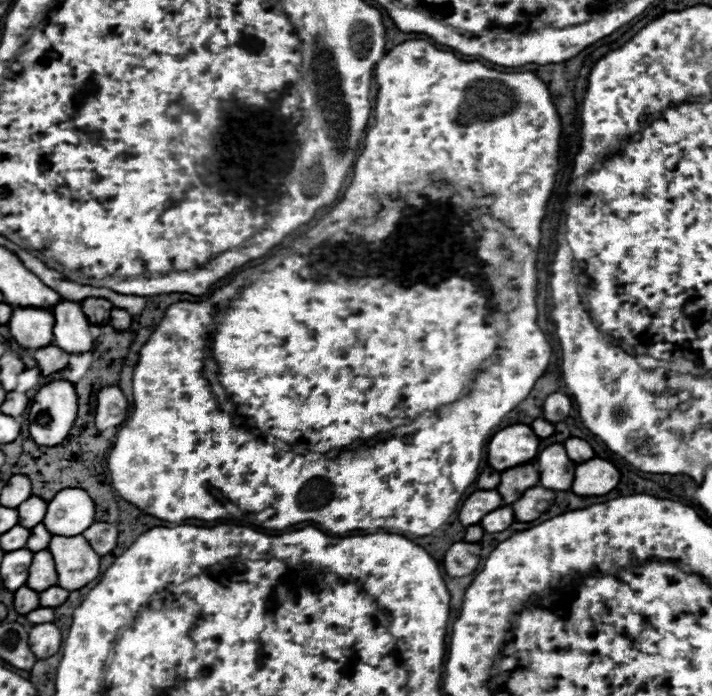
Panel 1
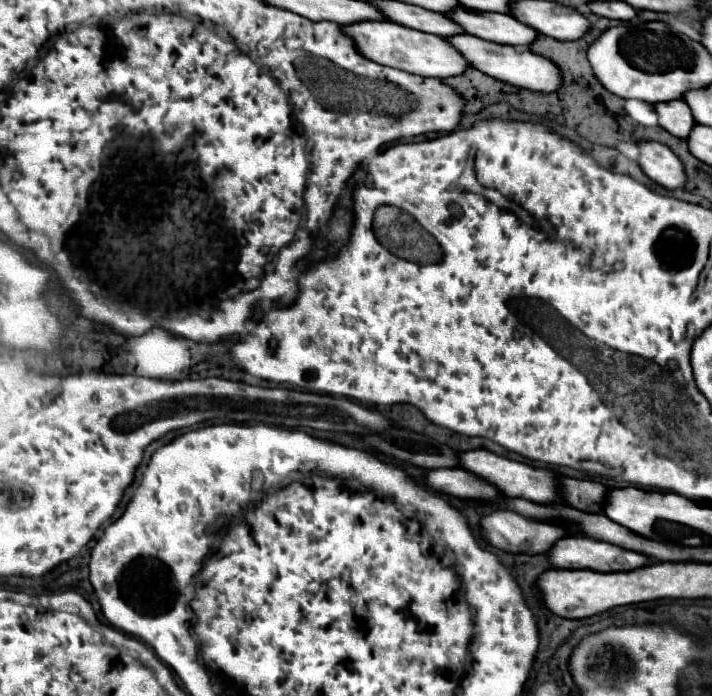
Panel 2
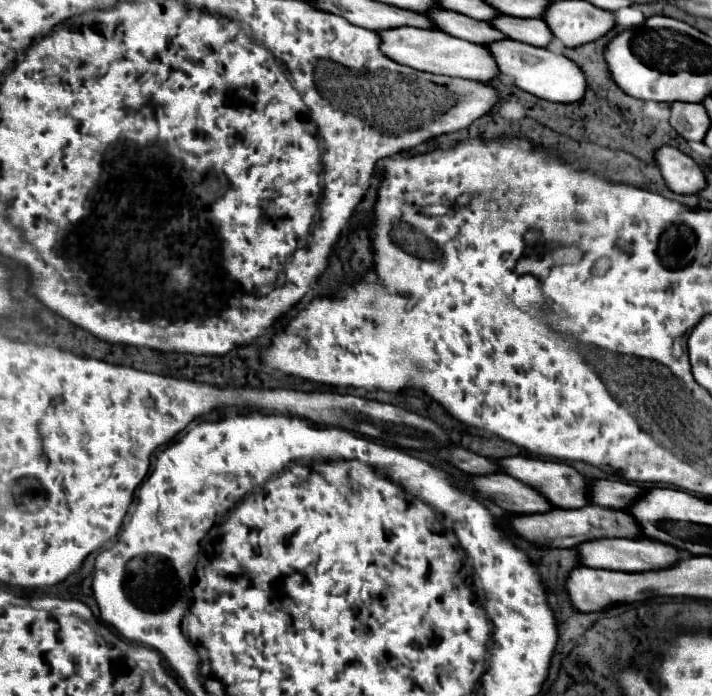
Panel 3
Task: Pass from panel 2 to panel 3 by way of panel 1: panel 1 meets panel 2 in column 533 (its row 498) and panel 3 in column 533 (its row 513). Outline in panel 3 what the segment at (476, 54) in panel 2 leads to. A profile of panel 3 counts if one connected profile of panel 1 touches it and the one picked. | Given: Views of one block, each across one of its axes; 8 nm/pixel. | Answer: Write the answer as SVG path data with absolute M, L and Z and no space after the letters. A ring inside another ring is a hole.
M496 40L494 44L486 44L486 48L496 60L498 74L510 76L514 84L524 92L530 92L550 102L576 102L584 96L586 80L584 80L582 70L562 54L556 54L548 48L520 44L514 40Z

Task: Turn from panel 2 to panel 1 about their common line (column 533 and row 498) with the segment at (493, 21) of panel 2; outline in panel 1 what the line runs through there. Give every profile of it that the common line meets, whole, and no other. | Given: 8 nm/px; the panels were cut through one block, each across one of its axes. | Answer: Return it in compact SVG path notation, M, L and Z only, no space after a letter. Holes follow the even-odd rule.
M30 496L24 504L18 506L18 514L20 514L20 522L24 524L24 528L34 528L36 524L40 524L44 520L46 514L46 502L40 496Z

